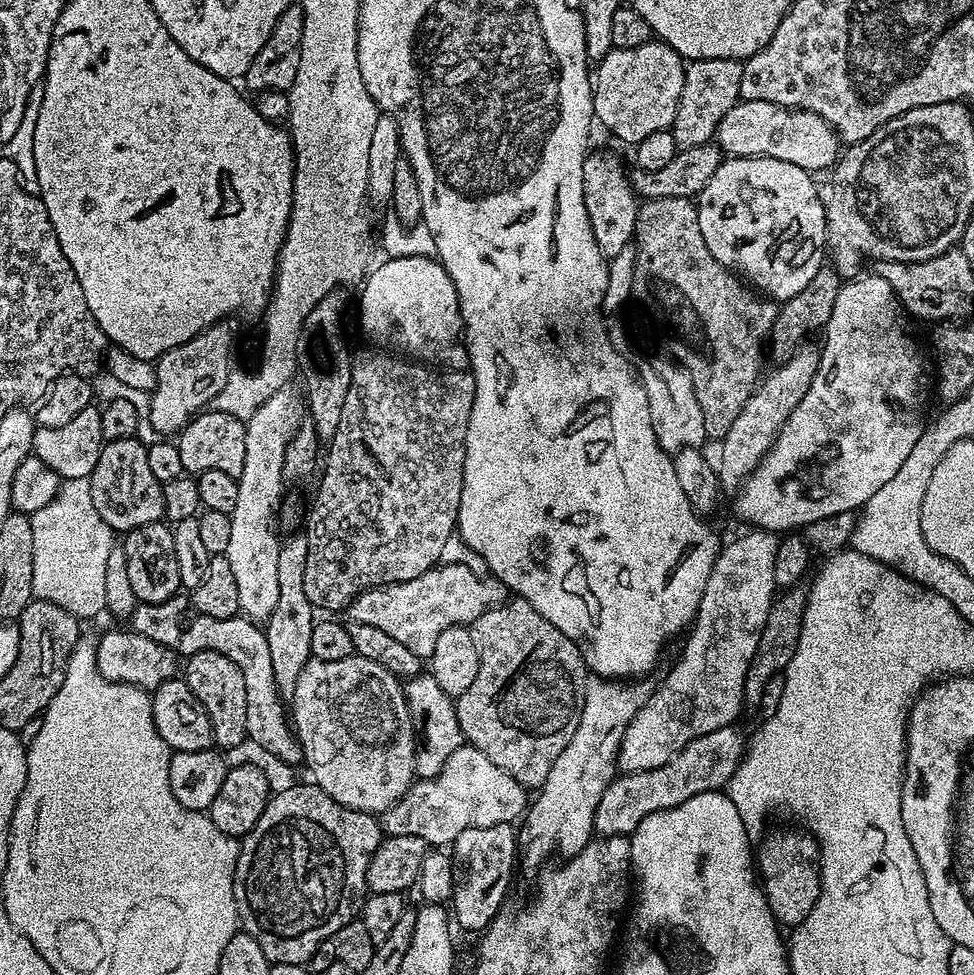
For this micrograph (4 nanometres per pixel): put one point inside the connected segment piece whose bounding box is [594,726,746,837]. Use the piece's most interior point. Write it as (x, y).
(705, 765)

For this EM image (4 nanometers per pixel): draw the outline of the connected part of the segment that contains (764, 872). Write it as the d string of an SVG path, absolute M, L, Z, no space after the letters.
M799 831L784 832L780 840L768 840L758 848L758 876L764 897L773 916L784 926L801 924L810 910L814 910L814 902L820 893L820 845L811 832Z

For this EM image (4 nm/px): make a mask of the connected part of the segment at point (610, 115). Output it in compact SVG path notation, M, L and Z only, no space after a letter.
M653 38L648 41L647 44L642 46L634 46L633 48L612 48L612 50L599 61L598 67L594 72L594 87L592 89L592 110L595 119L608 132L613 132L620 140L625 140L628 146L634 146L642 138L647 138L650 134L658 134L659 132L666 132L671 129L672 123L674 122L675 111L678 110L678 100L682 95L683 78L686 67L685 57L678 55L678 53L672 49L668 44L665 44L663 40L659 38Z

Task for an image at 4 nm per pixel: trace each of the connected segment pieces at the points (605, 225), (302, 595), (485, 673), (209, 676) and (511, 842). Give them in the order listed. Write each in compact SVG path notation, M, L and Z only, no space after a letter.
M589 151L582 166L582 182L586 198L586 214L594 230L594 242L598 242L598 250L603 256L611 258L633 243L641 201L632 188L626 168L624 172L619 158L611 156L608 152Z
M280 572L278 604L266 621L264 633L270 642L270 666L281 697L290 698L294 694L294 686L298 686L298 674L302 674L306 662L313 659L310 650L313 623L314 609L310 598L306 598L306 585L300 584L300 572Z
M509 598L500 607L492 608L486 614L478 617L474 625L474 635L476 637L476 649L478 650L478 674L474 677L470 690L466 690L466 694L455 697L458 726L462 726L465 741L471 747L482 750L482 754L486 754L486 758L490 758L490 762L494 762L494 766L506 770L506 774L514 777L519 784L524 785L525 789L539 789L540 785L546 782L546 774L550 774L550 766L554 766L558 754L562 754L562 750L566 750L570 738L574 738L574 730L578 730L580 725L582 706L584 705L584 690L586 681L590 676L580 653L580 648L573 640L566 638L566 634L562 634L562 630L558 630L553 624L546 622L546 618L542 618L542 614L538 614L538 610L534 610L534 606L530 606L528 600L519 598Z
M202 650L198 654L187 657L182 668L182 679L188 684L194 696L205 708L212 727L212 738L215 747L236 748L245 743L246 730L246 681L242 679L242 670L234 666L226 654L218 654L214 650Z
M512 824L462 830L454 841L455 848L456 891L452 893L450 912L459 927L461 924L466 931L480 934L501 915L504 895L512 884L512 867L518 864L518 832Z

